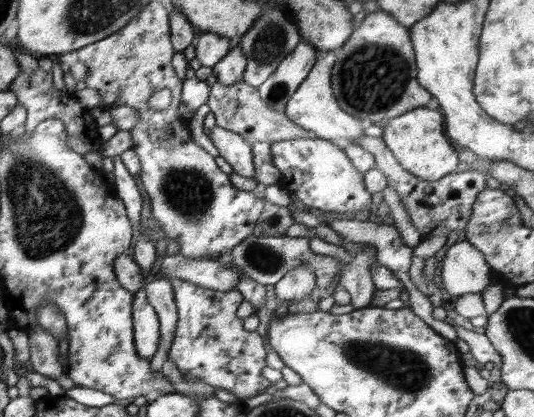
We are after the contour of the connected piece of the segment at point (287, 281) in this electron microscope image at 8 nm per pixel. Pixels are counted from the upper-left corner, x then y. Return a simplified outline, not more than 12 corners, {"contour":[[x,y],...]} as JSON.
{"contour":[[309,265],[286,273],[272,289],[283,303],[299,303],[316,287]]}

